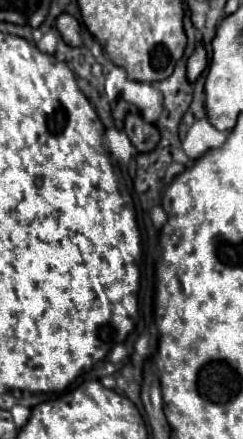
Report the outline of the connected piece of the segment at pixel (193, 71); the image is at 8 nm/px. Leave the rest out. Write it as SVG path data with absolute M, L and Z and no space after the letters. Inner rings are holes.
M197 45L197 49L193 51L193 55L187 59L187 79L189 79L189 83L195 83L195 79L203 73L205 67L207 67L205 47Z

